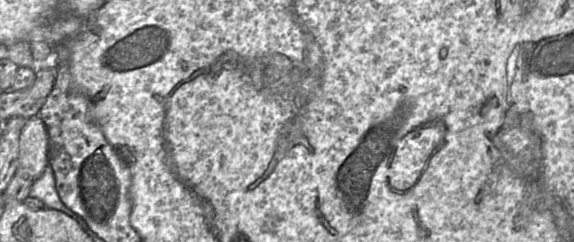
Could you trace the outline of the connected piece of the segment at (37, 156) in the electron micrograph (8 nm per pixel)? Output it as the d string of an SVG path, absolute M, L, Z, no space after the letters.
M39 115L27 120L19 140L19 165L36 180L48 165L49 139L46 126Z

